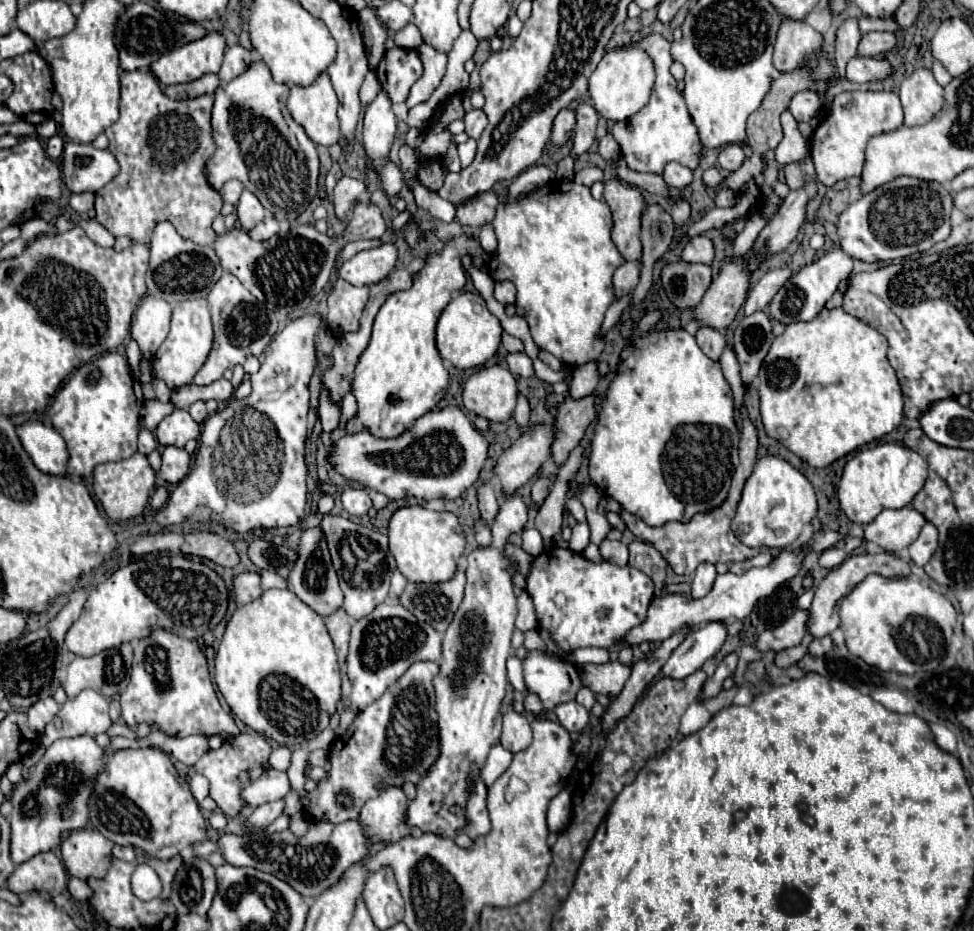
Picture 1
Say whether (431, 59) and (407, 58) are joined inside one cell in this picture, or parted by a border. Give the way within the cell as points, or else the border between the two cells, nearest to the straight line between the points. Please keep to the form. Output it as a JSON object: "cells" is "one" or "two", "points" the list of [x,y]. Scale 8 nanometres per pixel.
{"cells":"two","points":[[404,105],[412,85],[416,84],[416,81],[418,81],[423,73],[423,65],[415,49]]}

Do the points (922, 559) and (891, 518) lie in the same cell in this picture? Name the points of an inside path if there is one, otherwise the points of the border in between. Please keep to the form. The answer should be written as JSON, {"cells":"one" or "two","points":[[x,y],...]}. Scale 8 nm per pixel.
{"cells":"two","points":[[905,552],[907,548],[918,538],[918,535],[920,534],[920,531],[922,530],[924,523],[927,522]]}

